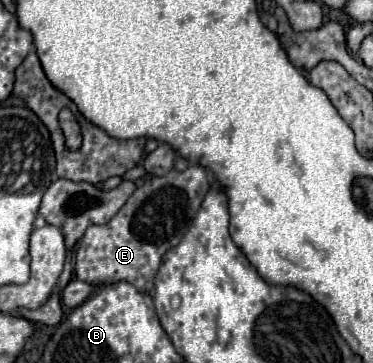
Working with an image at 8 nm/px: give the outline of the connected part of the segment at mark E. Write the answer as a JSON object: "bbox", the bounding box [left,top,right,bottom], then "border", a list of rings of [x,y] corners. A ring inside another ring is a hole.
{"bbox":[76,165,208,291],"border":[[[190,165],[186,171],[172,169],[164,177],[154,177],[140,185],[106,225],[86,229],[76,253],[76,279],[96,287],[128,281],[140,291],[150,291],[144,285],[154,279],[162,255],[182,241],[206,191],[208,179],[200,165]]]}

